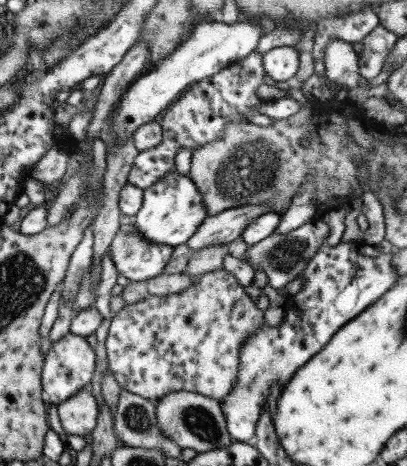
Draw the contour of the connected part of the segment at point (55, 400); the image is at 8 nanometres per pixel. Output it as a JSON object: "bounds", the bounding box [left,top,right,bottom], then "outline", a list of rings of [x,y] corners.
{"bounds":[41,334,95,405],"outline":[[[71,334],[64,335],[56,344],[52,344],[43,359],[41,368],[41,388],[48,403],[58,405],[79,393],[80,389],[90,390],[90,380],[95,363],[94,350],[84,338]]]}

